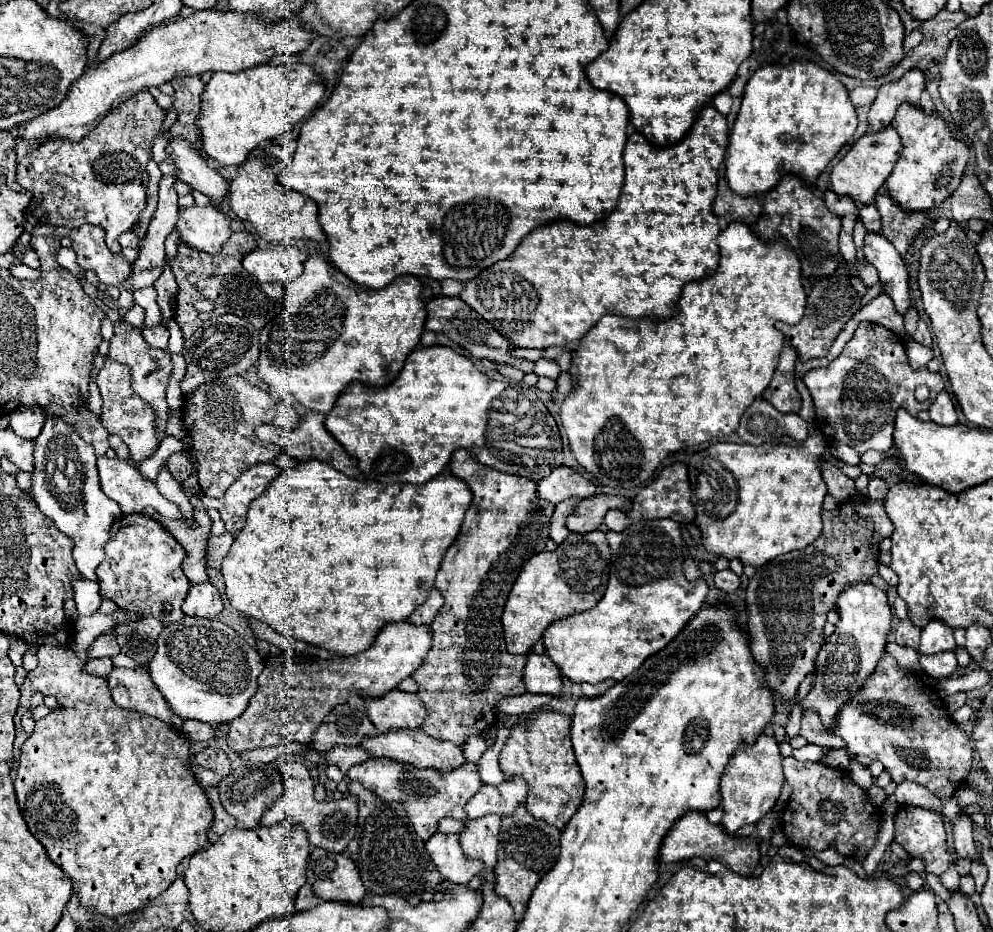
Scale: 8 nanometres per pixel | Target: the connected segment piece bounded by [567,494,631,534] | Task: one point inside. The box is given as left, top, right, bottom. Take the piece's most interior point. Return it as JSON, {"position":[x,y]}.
{"position":[589,514]}

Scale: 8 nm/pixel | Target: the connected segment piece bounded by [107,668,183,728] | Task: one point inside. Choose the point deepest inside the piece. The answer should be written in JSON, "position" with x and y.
{"position":[132,689]}

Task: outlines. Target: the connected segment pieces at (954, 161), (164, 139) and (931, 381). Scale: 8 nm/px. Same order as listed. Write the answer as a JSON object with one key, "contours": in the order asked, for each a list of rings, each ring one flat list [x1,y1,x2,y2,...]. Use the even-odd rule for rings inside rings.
{"contours":[[[899,106,893,126,901,136,903,152,887,178,885,188,891,190,889,194,903,210,931,210,939,206,961,184,969,160,967,142,953,136,953,130,937,110,925,112,921,106]],[[165,130,165,132,163,132,163,134,157,137,155,142,153,142,153,160,155,160,157,164,161,164,161,162,169,157,165,151,165,144,169,142,169,138,171,138,171,132]],[[859,322,843,352,829,366,809,370,803,376,803,382,813,396,821,432,827,438,849,444,859,454,867,450,891,450,897,408,905,406,913,416,917,416,919,410,929,410,935,396,945,388,939,372,931,372,929,368,915,370,909,364,901,340,891,330,875,322],[919,384,927,384,931,390,931,398,925,402,917,402,913,396]]]}

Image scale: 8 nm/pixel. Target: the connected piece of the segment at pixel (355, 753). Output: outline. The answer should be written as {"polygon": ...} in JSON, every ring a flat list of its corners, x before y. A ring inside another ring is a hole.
{"polygon":[[333,746,331,750,327,750,327,752,319,752,327,762,331,762,331,764,337,764,339,766,339,770,341,772,345,772,347,774,347,770,353,766,353,764,361,764,361,762,365,762,367,758,369,758,369,754,361,748,361,746,355,746,355,748,351,748,351,746]]}

